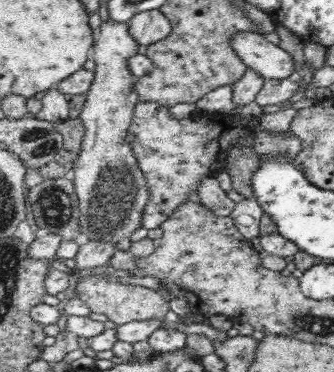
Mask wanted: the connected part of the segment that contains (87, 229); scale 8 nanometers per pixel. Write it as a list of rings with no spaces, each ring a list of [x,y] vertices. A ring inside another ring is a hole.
[[[107,20],[101,24],[100,33],[94,42],[95,71],[94,81],[86,94],[86,101],[80,110],[80,118],[83,120],[85,133],[81,138],[79,154],[73,161],[73,186],[78,198],[80,210],[80,231],[83,240],[101,241],[104,244],[113,244],[116,249],[129,251],[130,237],[139,228],[143,228],[143,216],[146,204],[152,197],[148,189],[143,171],[139,168],[139,161],[132,151],[131,143],[125,142],[128,128],[131,126],[132,114],[138,103],[138,96],[133,88],[137,80],[127,67],[127,60],[137,54],[139,43],[129,35],[128,24]]]

